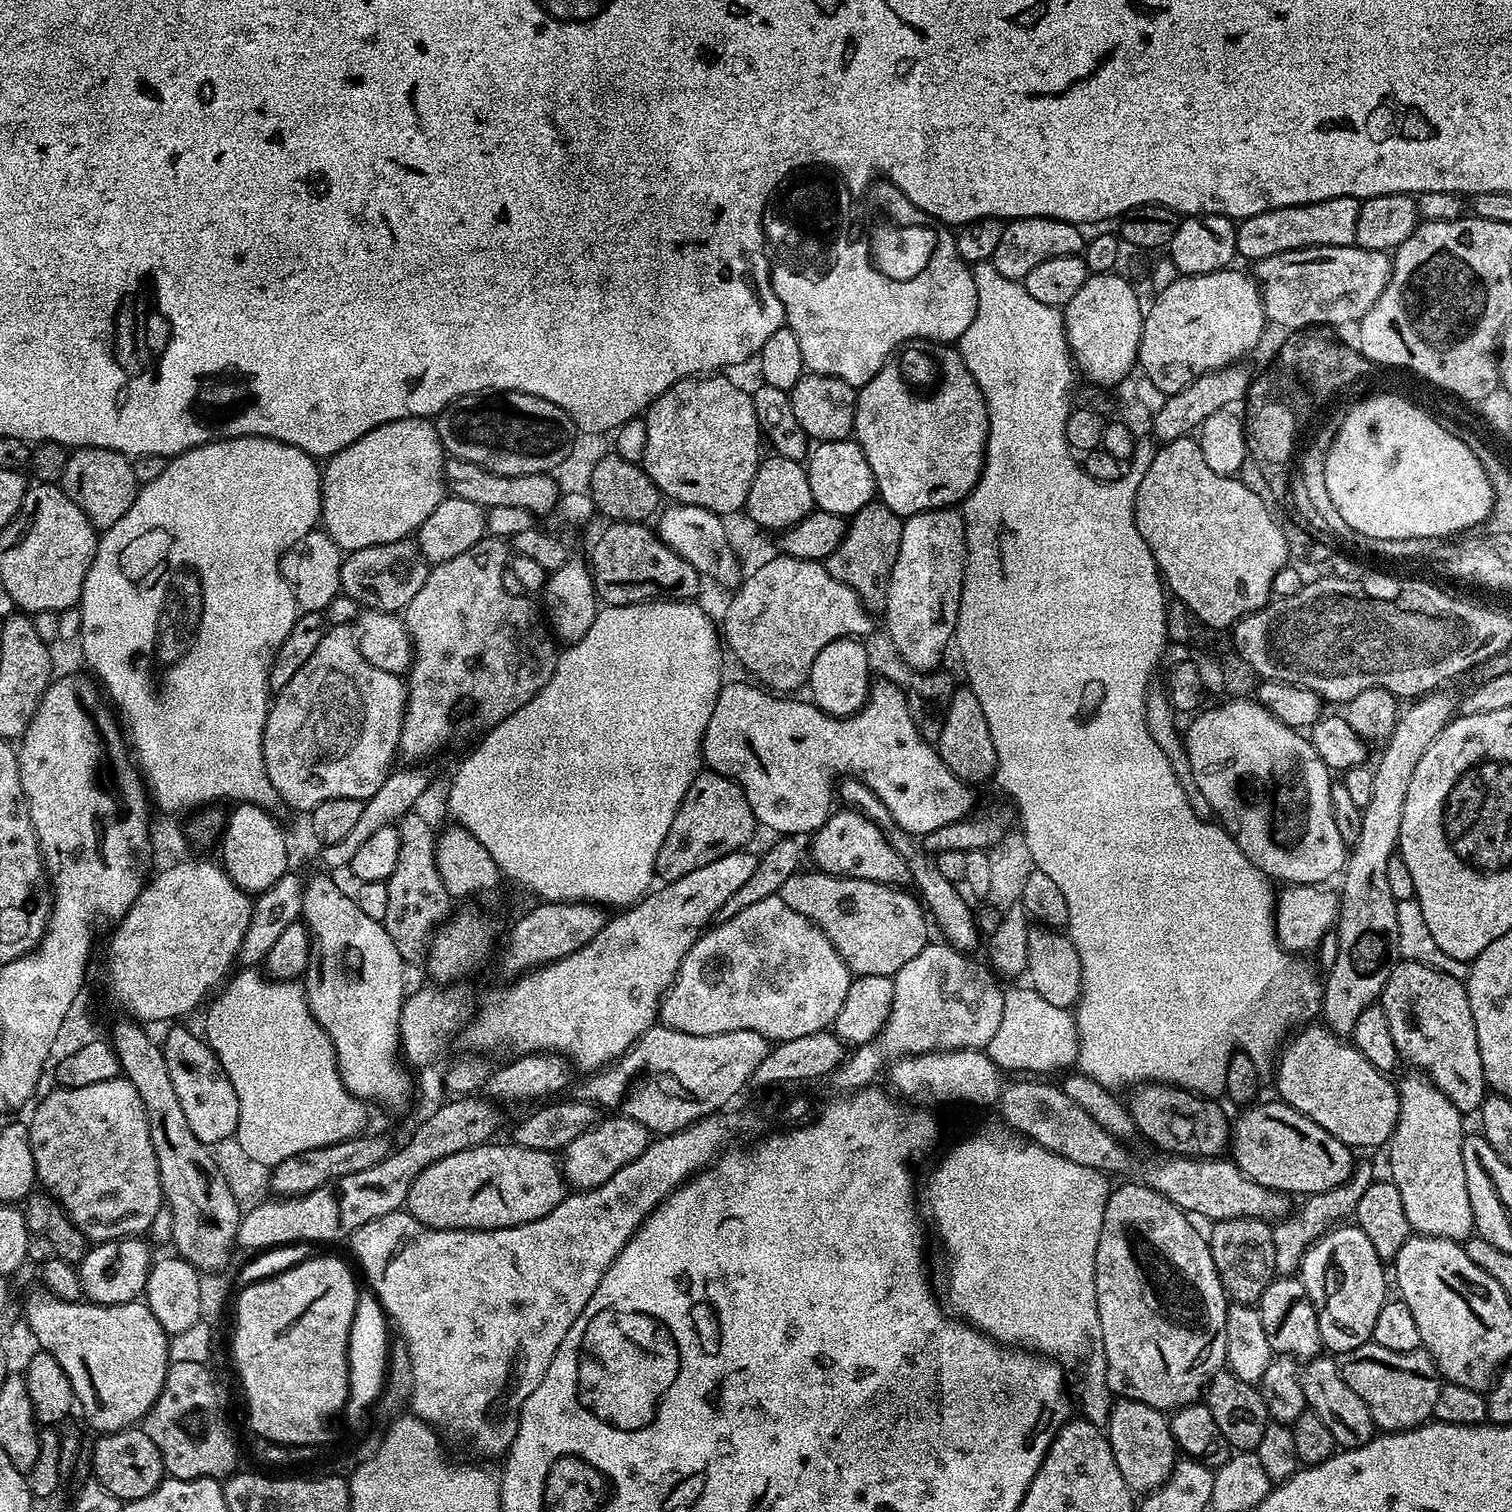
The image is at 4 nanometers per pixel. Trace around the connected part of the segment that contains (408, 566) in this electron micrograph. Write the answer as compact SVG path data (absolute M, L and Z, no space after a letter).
M411 539L366 546L366 550L347 553L340 561L340 586L343 595L354 598L364 608L377 608L383 612L403 613L410 598L422 590L430 565L420 553L419 543Z

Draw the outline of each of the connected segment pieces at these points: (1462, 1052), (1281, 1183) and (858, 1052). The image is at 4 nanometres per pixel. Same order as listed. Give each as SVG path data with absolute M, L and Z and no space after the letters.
M1401 959L1392 968L1390 978L1384 987L1384 995L1382 1003L1386 1010L1386 1022L1390 1022L1390 1035L1394 1037L1394 1046L1398 1050L1401 1061L1406 1065L1413 1064L1413 1069L1419 1070L1427 1079L1431 1080L1434 1086L1438 1086L1438 1090L1442 1090L1442 1094L1446 1094L1446 1098L1450 1098L1450 1102L1454 1102L1456 1109L1462 1114L1475 1113L1480 1105L1484 1103L1486 1095L1486 1085L1484 1082L1484 1071L1482 1070L1482 1054L1478 1054L1478 1034L1474 1030L1474 1014L1470 1010L1470 998L1465 981L1454 978L1445 972L1439 972L1437 968L1431 968L1425 964L1419 964L1413 960Z
M1279 1098L1268 1100L1265 1104L1260 1103L1256 1102L1245 1107L1241 1111L1244 1113L1237 1120L1235 1117L1234 1123L1231 1125L1230 1159L1233 1164L1240 1167L1242 1174L1246 1174L1254 1182L1258 1182L1260 1186L1266 1186L1275 1192L1285 1194L1325 1192L1352 1177L1353 1149L1338 1142L1338 1138L1334 1138L1334 1134L1326 1134L1326 1130L1322 1130L1322 1126L1318 1126L1318 1122L1306 1118L1306 1114L1294 1110Z
M930 942L921 954L910 958L910 961L895 973L892 979L894 999L887 1022L884 1023L879 1036L853 1049L832 1071L830 1083L836 1091L833 1093L851 1094L869 1087L879 1073L881 1075L887 1067L903 1057L920 1056L922 1053L952 1052L954 1049L982 1050L992 1040L1001 1023L1005 998L1003 985L998 984L999 979L987 965L972 962L971 957L960 953L946 942L939 943Z

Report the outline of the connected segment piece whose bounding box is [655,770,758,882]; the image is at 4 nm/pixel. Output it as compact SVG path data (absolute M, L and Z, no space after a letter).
M701 770L690 790L686 790L674 822L670 822L670 830L658 850L655 875L667 882L690 874L690 870L710 866L710 862L748 846L755 832L758 825L742 789L722 774Z

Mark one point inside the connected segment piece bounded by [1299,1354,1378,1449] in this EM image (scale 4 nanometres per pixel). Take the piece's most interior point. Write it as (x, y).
(1345, 1414)

